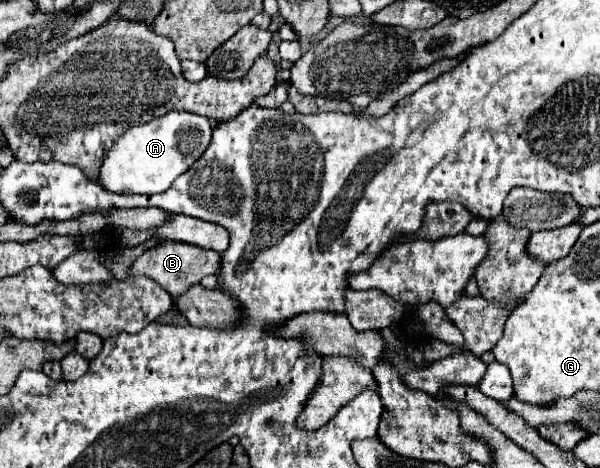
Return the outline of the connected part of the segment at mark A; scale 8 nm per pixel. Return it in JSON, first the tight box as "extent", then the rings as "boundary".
{"extent":[99,110,213,194],"boundary":[[[171,110],[147,124],[129,128],[115,146],[105,154],[99,182],[109,192],[117,194],[159,194],[165,192],[177,176],[187,172],[207,150],[213,136],[209,118]]]}

